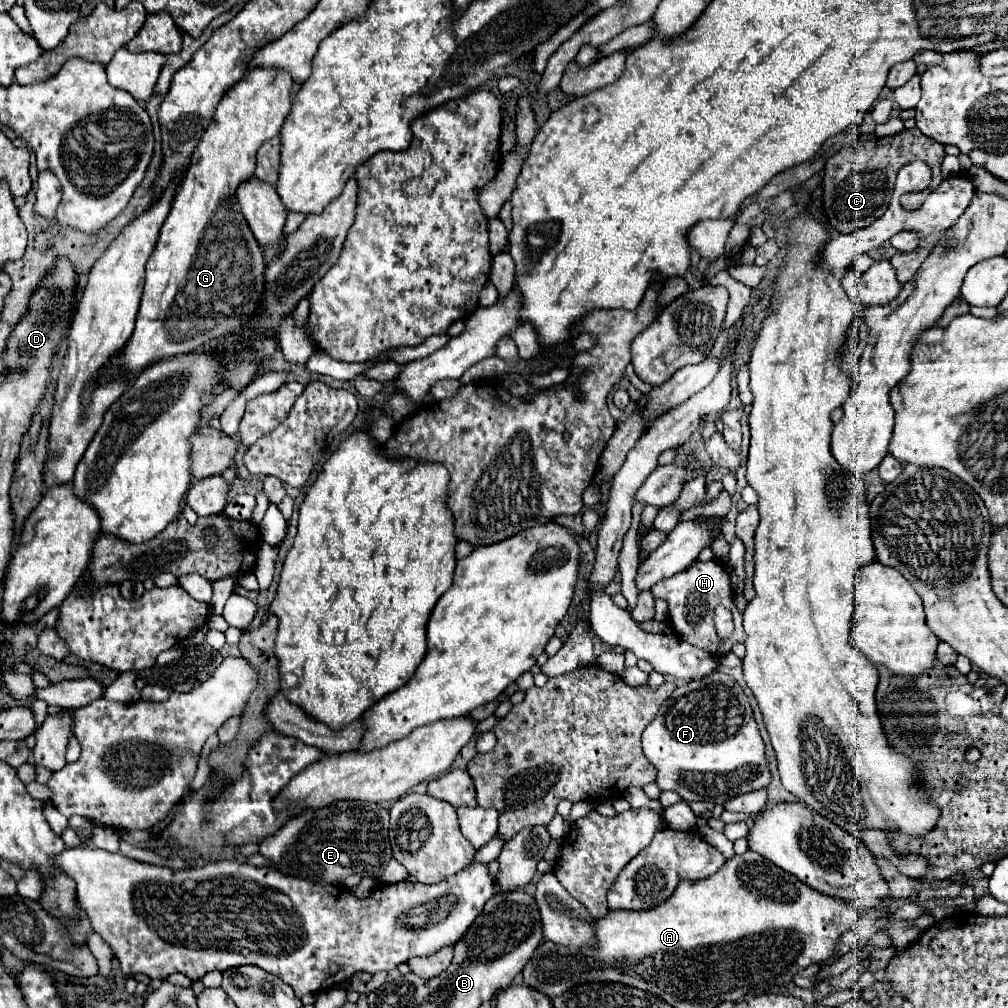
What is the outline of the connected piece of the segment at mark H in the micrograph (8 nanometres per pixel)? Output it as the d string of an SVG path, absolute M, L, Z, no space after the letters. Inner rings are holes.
M715 559L703 563L695 561L687 571L677 573L669 579L659 581L651 589L655 599L665 599L669 605L669 621L673 625L673 631L687 643L705 649L711 655L727 655L737 643L745 643L745 631L743 631L743 613L735 607L733 603L733 591L729 585L729 573L723 565L719 565ZM715 605L725 605L733 613L733 623L735 623L735 635L727 643L719 643L713 627L713 609Z

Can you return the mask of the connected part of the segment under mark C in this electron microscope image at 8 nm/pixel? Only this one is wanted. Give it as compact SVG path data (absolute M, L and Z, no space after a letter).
M905 129L891 137L877 137L871 141L855 141L845 149L837 151L825 163L825 177L823 177L823 211L833 229L839 233L851 233L871 225L879 215L885 213L897 171L921 159L933 171L933 185L941 183L941 161L945 157L943 145L935 139L929 139L919 129Z

